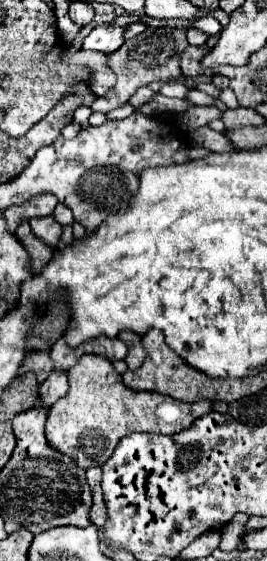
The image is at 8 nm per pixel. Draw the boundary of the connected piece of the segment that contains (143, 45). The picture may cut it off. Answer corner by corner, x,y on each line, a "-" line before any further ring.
167,26
147,28
143,34
127,40
119,50
109,54
109,70
113,70
113,74
117,76
117,84
113,86
113,90
109,90
109,94
95,100
91,104
91,108
95,112
107,114
109,110
123,106
135,94
135,90
141,86
147,86
151,82
169,82
171,78
177,80
181,76
177,58
181,56
181,52
187,46
185,40
187,38
185,38
183,28
167,28

